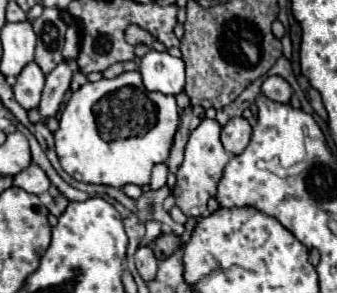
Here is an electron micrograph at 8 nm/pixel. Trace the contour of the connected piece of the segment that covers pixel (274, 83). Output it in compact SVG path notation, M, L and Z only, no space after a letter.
M271 75L263 81L263 87L261 87L263 95L267 95L271 101L279 101L279 103L289 103L291 99L291 85L283 79L283 77L277 77L277 75Z

